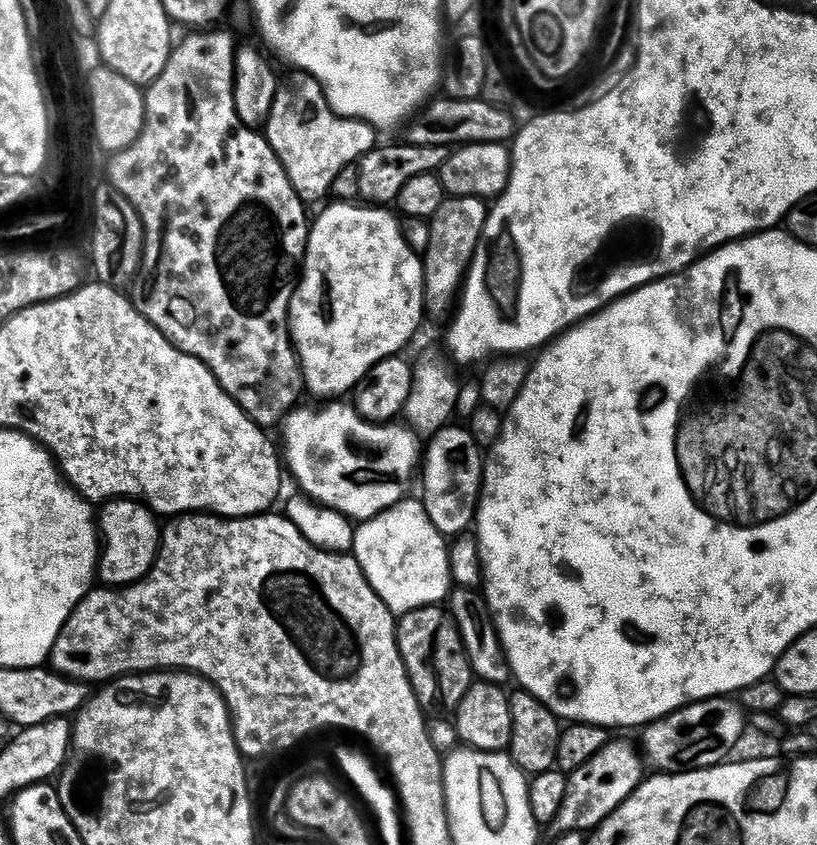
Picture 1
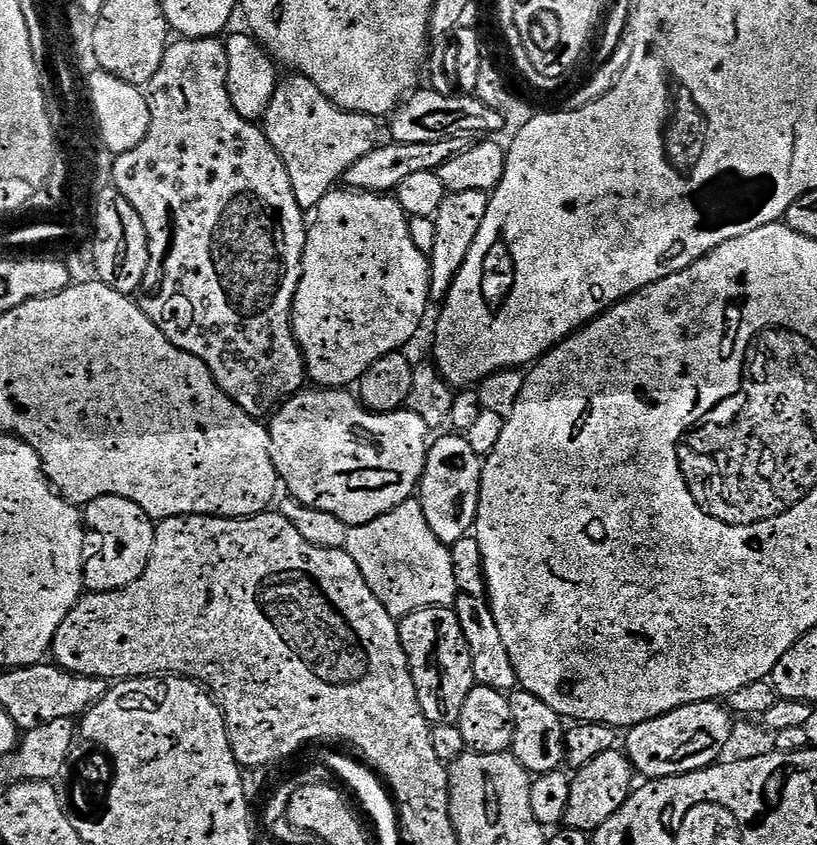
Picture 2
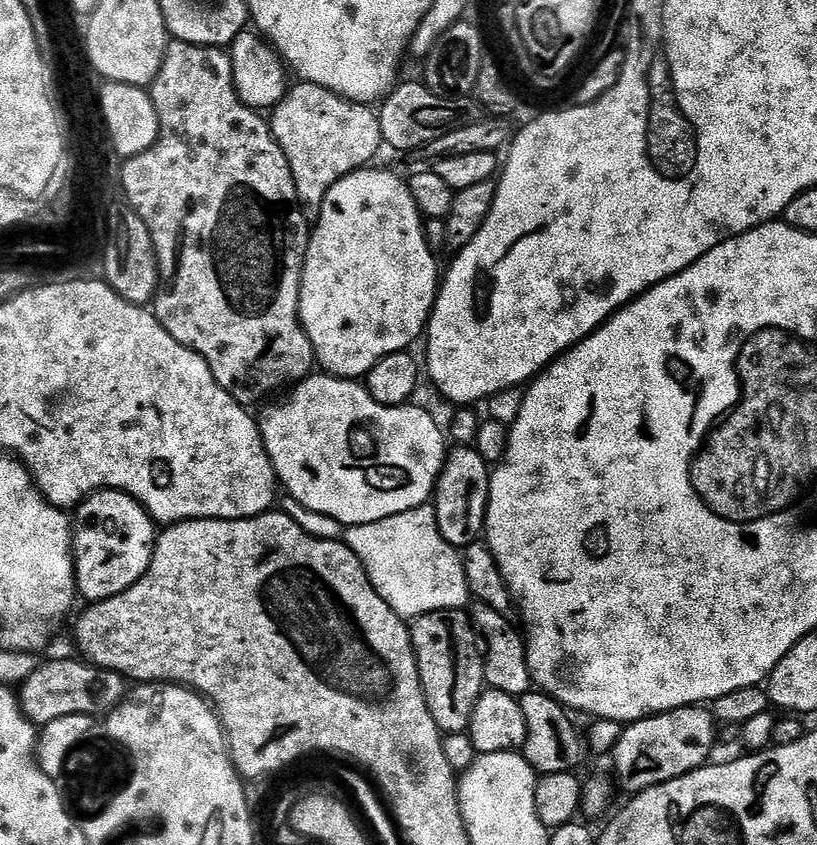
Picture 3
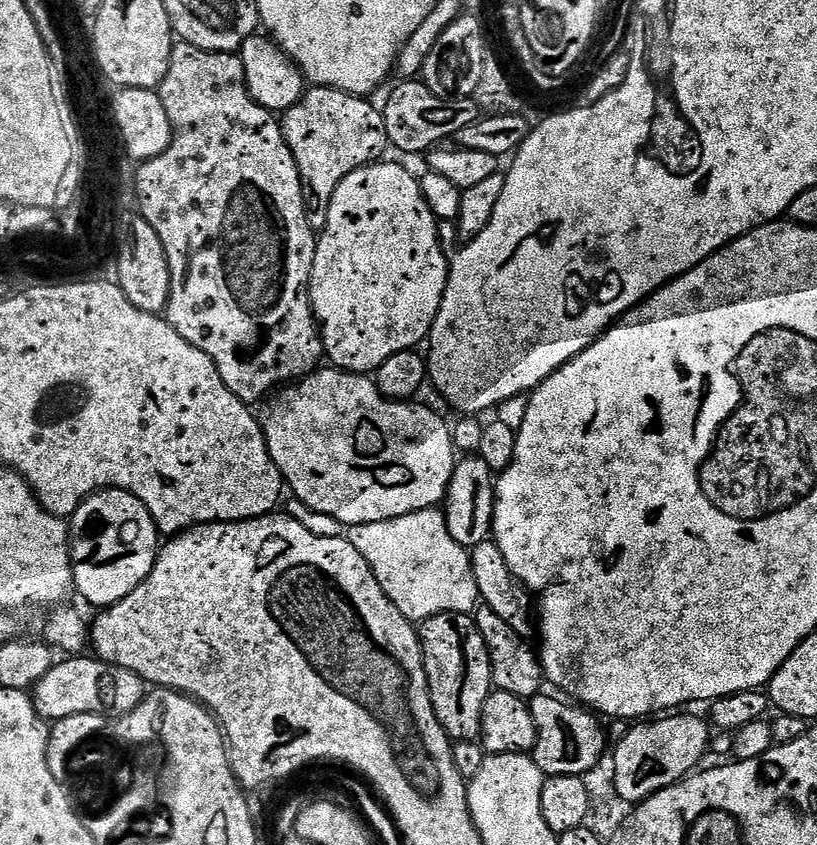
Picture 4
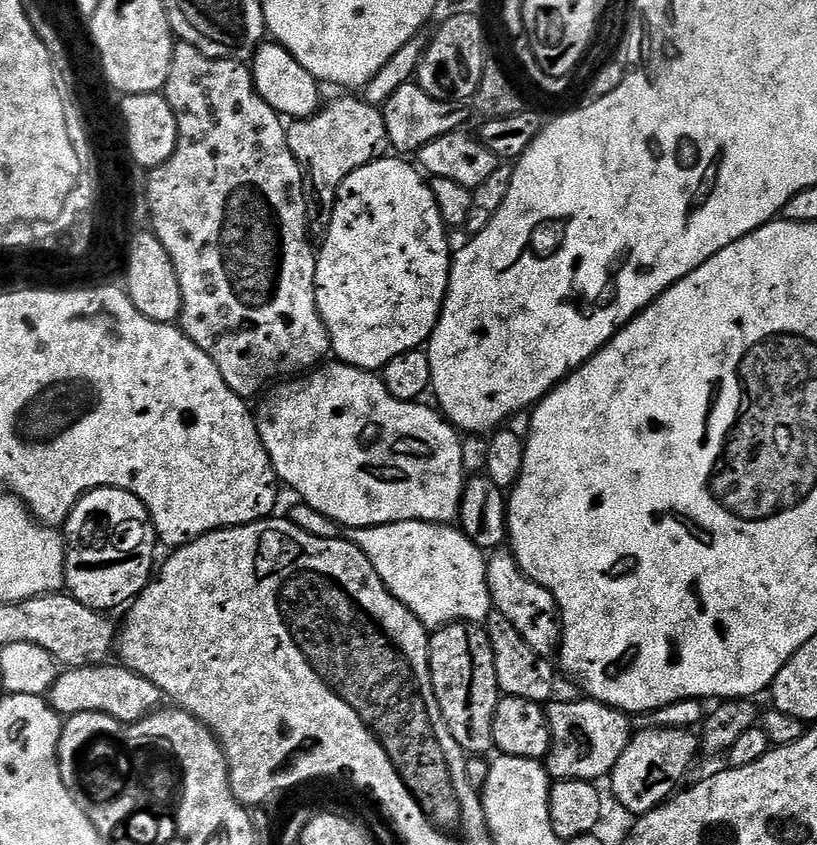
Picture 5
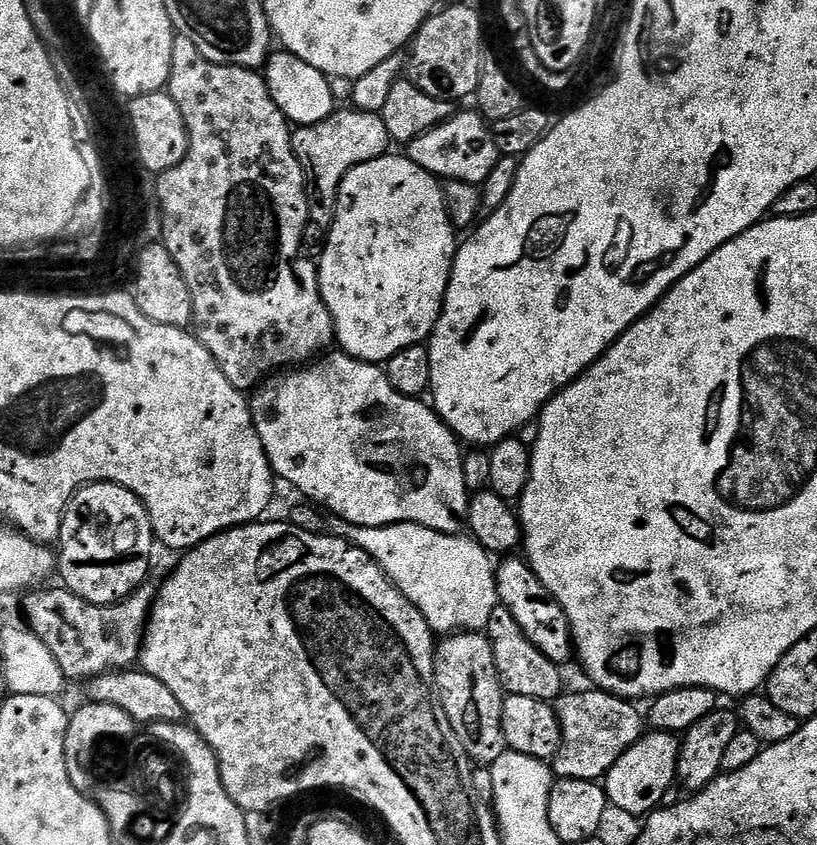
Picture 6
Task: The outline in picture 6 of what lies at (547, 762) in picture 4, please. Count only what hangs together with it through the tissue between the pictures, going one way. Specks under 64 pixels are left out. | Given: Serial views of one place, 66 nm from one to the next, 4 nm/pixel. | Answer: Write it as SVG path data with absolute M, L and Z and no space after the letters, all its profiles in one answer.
M565 691L554 701L562 742L558 754L550 761L550 767L561 780L603 781L614 762L618 762L618 758L622 758L622 754L645 735L645 717L633 701L609 692L591 691Z

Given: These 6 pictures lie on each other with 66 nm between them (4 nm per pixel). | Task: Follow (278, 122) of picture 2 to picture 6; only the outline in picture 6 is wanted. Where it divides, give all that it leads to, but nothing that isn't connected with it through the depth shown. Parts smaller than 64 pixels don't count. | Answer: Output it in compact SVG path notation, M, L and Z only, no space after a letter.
M348 106L331 112L324 121L297 127L293 131L292 149L300 165L304 167L305 177L310 181L308 218L311 227L306 232L309 241L323 241L328 229L332 227L332 219L336 213L336 199L344 175L352 168L377 160L380 156L389 155L388 147L390 141L383 115L353 110Z

